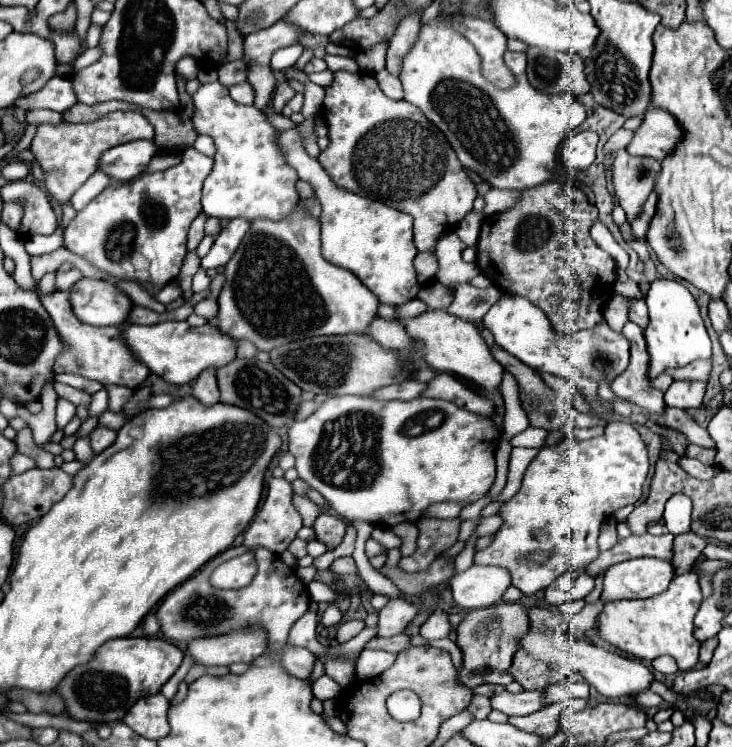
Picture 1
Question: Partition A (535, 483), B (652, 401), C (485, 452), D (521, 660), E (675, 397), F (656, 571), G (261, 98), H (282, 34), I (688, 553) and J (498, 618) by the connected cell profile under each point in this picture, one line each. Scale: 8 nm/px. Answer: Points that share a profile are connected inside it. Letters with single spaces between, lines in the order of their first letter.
A
B
C
D
E
F
G H
I
J

